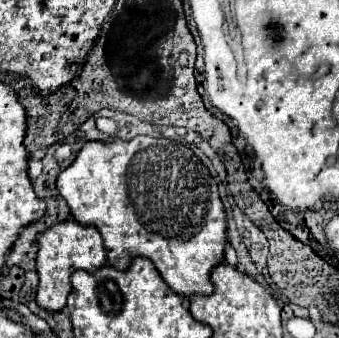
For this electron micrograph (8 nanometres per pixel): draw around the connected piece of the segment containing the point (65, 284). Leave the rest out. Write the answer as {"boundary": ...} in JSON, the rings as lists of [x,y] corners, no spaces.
{"boundary":[[[61,222],[53,228],[45,230],[39,236],[39,254],[37,254],[37,274],[39,274],[39,290],[37,304],[47,312],[59,312],[67,304],[67,296],[71,292],[71,274],[75,270],[85,270],[95,274],[101,266],[105,266],[105,246],[103,238],[93,226],[81,226],[77,222]]]}

